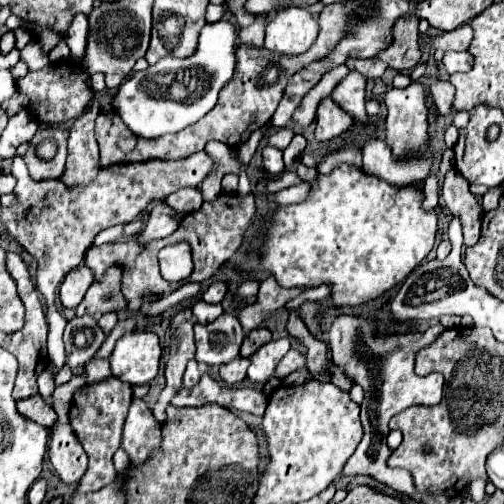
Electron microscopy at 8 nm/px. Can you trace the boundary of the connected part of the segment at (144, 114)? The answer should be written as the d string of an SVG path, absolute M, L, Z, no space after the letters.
M228 19L212 25L206 23L198 39L198 53L188 59L164 57L156 65L134 73L118 87L112 99L114 111L136 137L144 139L176 133L196 123L216 105L222 85L234 73L234 35L236 27Z

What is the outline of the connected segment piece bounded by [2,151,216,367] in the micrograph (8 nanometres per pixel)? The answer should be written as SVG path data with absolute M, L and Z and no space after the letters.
M194 153L190 159L182 161L146 161L146 163L132 163L132 165L116 165L106 167L100 177L92 181L92 185L82 189L68 189L62 185L60 179L46 179L46 181L32 181L28 175L28 167L22 155L14 157L12 175L16 177L16 197L18 203L2 209L2 221L6 231L20 241L26 251L38 261L36 273L36 287L44 295L48 303L48 357L56 367L64 365L64 343L62 333L66 327L66 319L62 313L54 309L54 291L62 277L80 265L84 259L86 249L92 245L92 239L114 225L128 223L138 219L146 205L152 199L166 199L170 193L182 187L200 187L202 181L214 171L216 161L206 153Z

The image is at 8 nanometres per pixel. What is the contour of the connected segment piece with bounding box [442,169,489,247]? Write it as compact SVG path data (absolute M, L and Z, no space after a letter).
M452 169L444 177L442 201L446 201L450 213L460 219L462 231L464 231L464 245L466 247L476 245L478 235L480 235L482 215L484 215L484 209L482 209L480 201L474 195L482 197L488 189L484 185L468 185L468 181L456 169Z

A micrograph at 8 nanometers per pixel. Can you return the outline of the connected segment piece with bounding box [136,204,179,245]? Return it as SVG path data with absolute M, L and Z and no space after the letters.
M157 204L149 213L148 225L144 227L142 233L136 235L138 245L146 245L154 239L168 237L178 228L179 224L172 216L160 216L160 204Z

